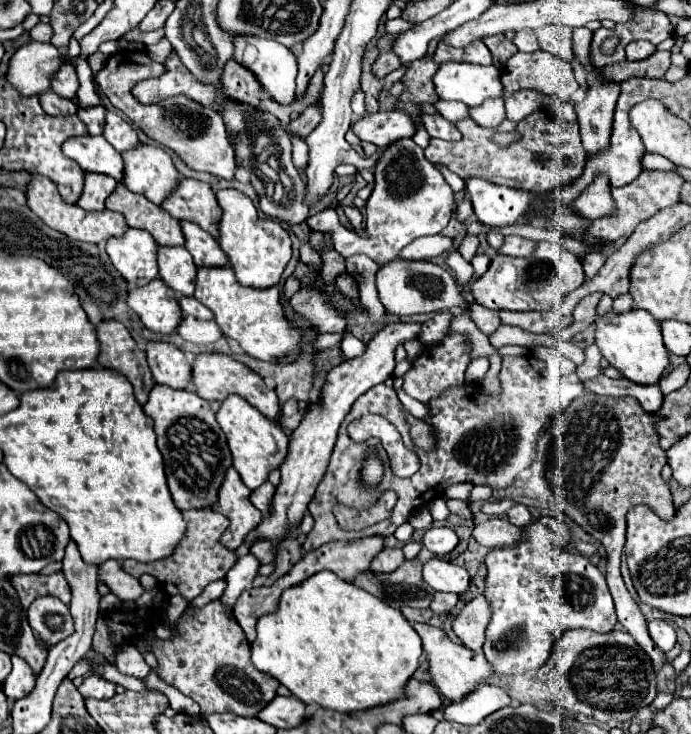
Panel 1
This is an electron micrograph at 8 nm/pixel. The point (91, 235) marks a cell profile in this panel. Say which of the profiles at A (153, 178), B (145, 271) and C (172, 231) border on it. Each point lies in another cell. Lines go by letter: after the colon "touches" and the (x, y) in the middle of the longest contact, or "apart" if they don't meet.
A: apart
B: touches (116, 236)
C: touches (120, 213)

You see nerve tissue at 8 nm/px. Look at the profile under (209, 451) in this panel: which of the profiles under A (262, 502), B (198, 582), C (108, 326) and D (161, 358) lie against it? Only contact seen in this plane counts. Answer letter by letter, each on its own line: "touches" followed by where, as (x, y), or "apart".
A: apart
B: touches (195, 508)
C: touches (148, 394)
D: touches (170, 386)

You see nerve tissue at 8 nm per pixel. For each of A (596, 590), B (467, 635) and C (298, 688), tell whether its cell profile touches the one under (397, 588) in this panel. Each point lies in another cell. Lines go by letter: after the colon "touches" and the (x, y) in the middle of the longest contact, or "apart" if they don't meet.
A: apart
B: apart
C: touches (375, 596)

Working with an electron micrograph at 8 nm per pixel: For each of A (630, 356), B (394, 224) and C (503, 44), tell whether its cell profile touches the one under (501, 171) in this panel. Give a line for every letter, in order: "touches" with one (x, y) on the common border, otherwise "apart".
A: apart
B: touches (427, 157)
C: apart

